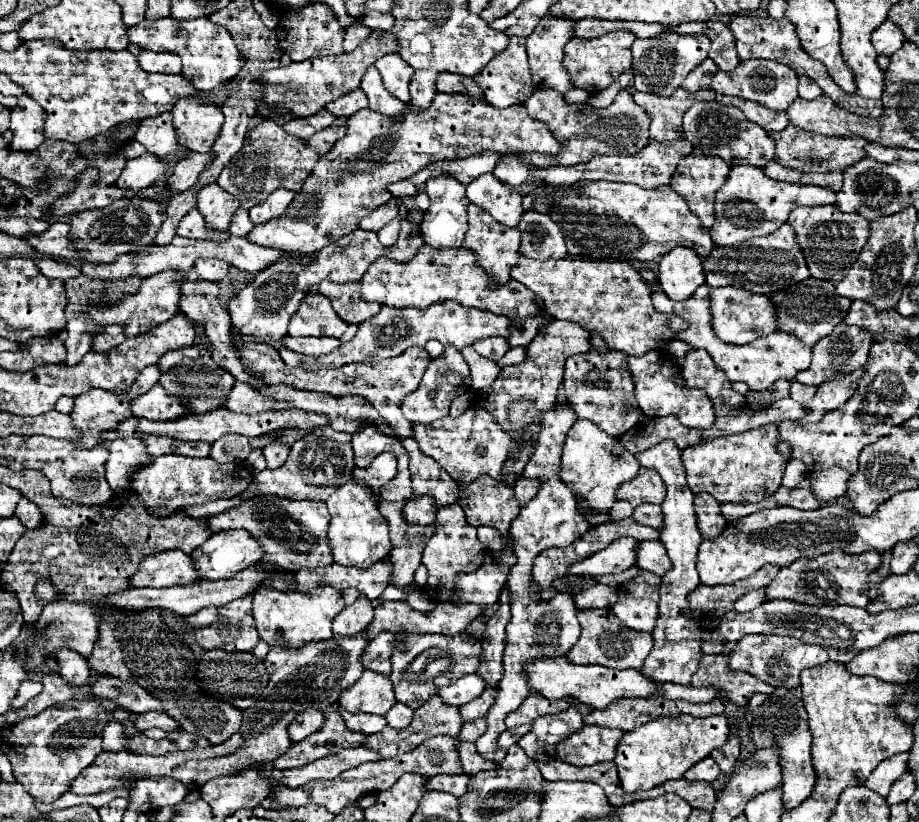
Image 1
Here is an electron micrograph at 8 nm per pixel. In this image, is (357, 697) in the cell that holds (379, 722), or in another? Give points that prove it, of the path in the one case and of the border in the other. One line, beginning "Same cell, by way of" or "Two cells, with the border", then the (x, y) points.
Two cells, with the border (337, 706), (345, 708), (347, 711), (349, 711), (349, 713), (372, 713), (375, 715), (385, 716)

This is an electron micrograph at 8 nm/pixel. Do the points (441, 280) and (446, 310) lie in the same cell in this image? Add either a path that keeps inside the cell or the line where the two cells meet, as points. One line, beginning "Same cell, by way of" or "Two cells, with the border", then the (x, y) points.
Two cells, with the border (382, 306), (392, 307), (393, 309), (406, 309), (409, 307), (428, 309), (431, 305), (438, 302), (453, 300), (461, 305), (476, 307), (514, 319)

